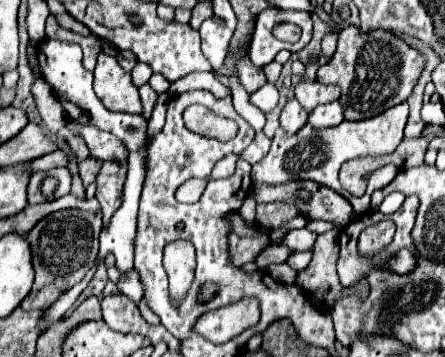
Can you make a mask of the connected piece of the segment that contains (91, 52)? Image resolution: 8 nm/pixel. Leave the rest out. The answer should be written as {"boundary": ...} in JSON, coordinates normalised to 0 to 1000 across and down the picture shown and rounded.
{"boundary":[[[133,78],[126,104],[135,112],[173,120],[187,140],[187,182],[200,199],[211,199],[218,154],[229,140],[229,120],[216,101],[202,95],[200,101],[182,101],[160,87]]]}

